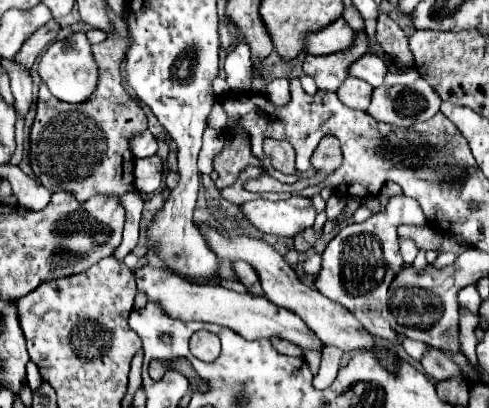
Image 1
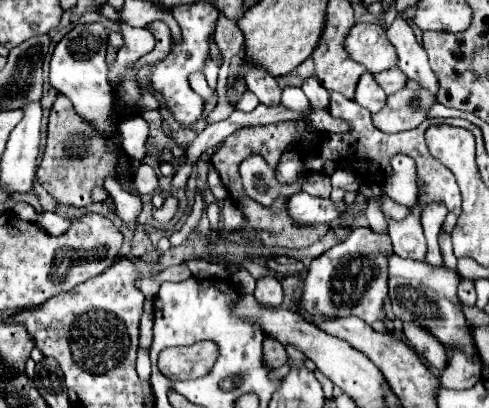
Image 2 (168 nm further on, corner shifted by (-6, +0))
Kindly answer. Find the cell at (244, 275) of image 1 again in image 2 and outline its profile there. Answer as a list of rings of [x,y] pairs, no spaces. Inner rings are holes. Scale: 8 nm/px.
[[[264,276],[264,278],[260,278],[260,280],[256,282],[254,298],[256,298],[260,304],[268,306],[268,308],[276,308],[276,306],[280,306],[280,304],[282,304],[282,298],[284,298],[280,282],[278,282],[276,278],[272,278],[272,276]]]

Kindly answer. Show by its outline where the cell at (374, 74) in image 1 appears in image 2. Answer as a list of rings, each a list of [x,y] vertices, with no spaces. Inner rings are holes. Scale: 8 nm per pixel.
[[[392,68],[392,70],[388,70],[388,72],[380,72],[380,74],[376,74],[374,78],[376,78],[376,82],[384,88],[386,94],[398,92],[398,90],[404,88],[406,82],[408,82],[408,78],[404,76],[404,72],[400,72],[398,68]]]

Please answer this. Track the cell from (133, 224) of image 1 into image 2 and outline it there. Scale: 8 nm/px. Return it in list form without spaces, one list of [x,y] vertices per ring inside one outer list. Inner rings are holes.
[[[108,176],[108,178],[104,180],[104,188],[106,188],[108,194],[114,198],[118,216],[120,216],[124,222],[128,222],[128,224],[136,224],[136,218],[138,218],[138,214],[140,214],[140,210],[142,210],[140,198],[134,196],[134,194],[130,194],[130,192],[126,192],[114,176]]]

